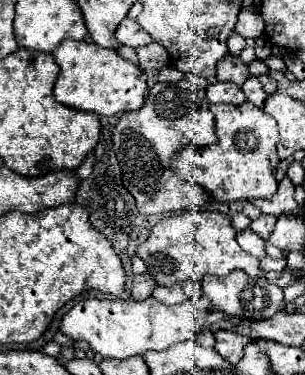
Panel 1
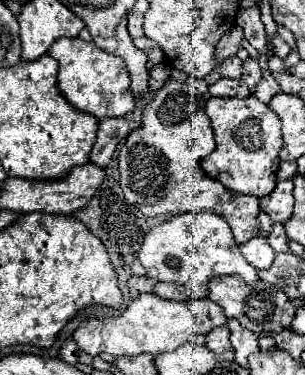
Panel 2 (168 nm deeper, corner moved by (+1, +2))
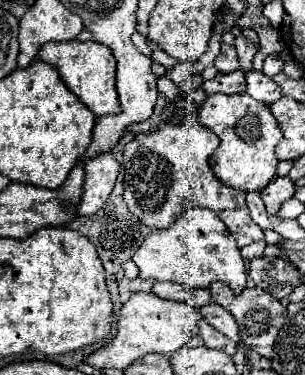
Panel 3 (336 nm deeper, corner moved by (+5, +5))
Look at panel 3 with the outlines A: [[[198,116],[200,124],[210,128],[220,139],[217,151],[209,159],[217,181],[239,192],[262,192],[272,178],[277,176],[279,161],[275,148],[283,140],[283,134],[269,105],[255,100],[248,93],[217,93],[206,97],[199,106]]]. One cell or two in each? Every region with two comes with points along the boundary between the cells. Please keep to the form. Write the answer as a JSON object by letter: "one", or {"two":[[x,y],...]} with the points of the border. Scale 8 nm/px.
{"A":"one"}

